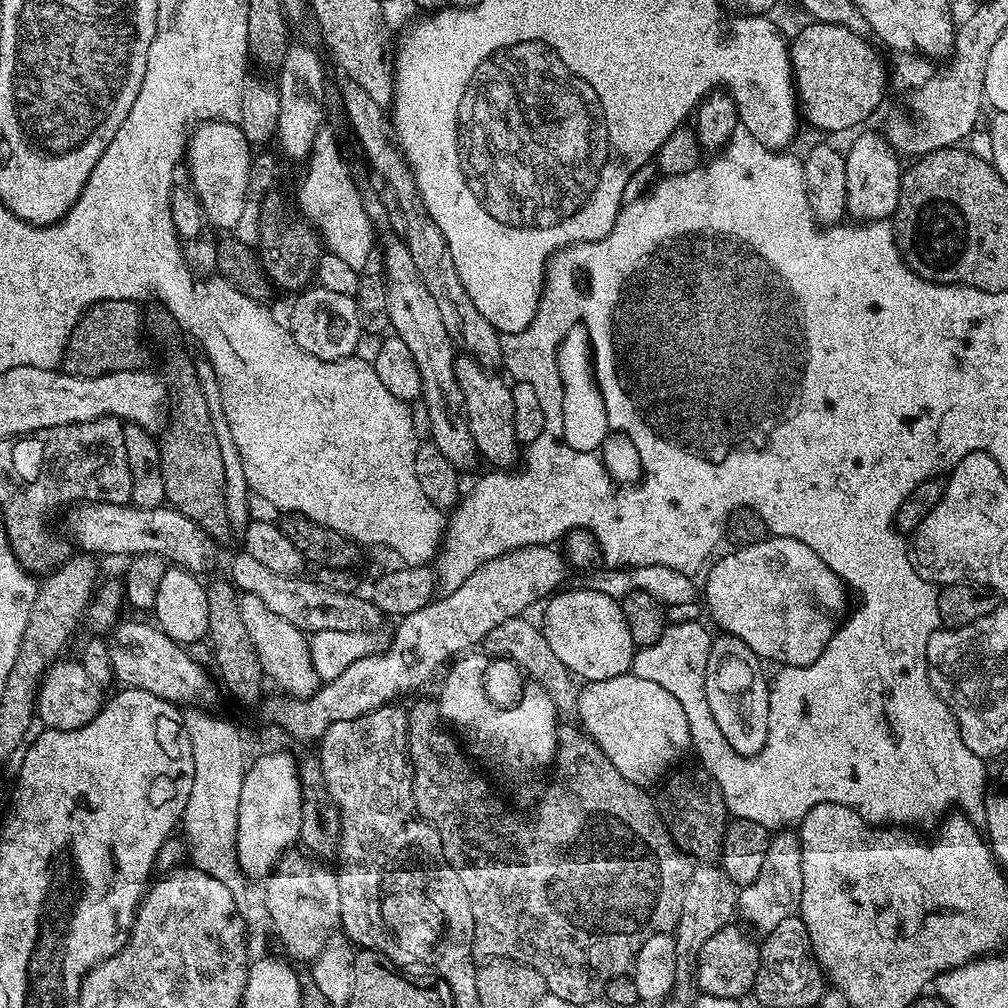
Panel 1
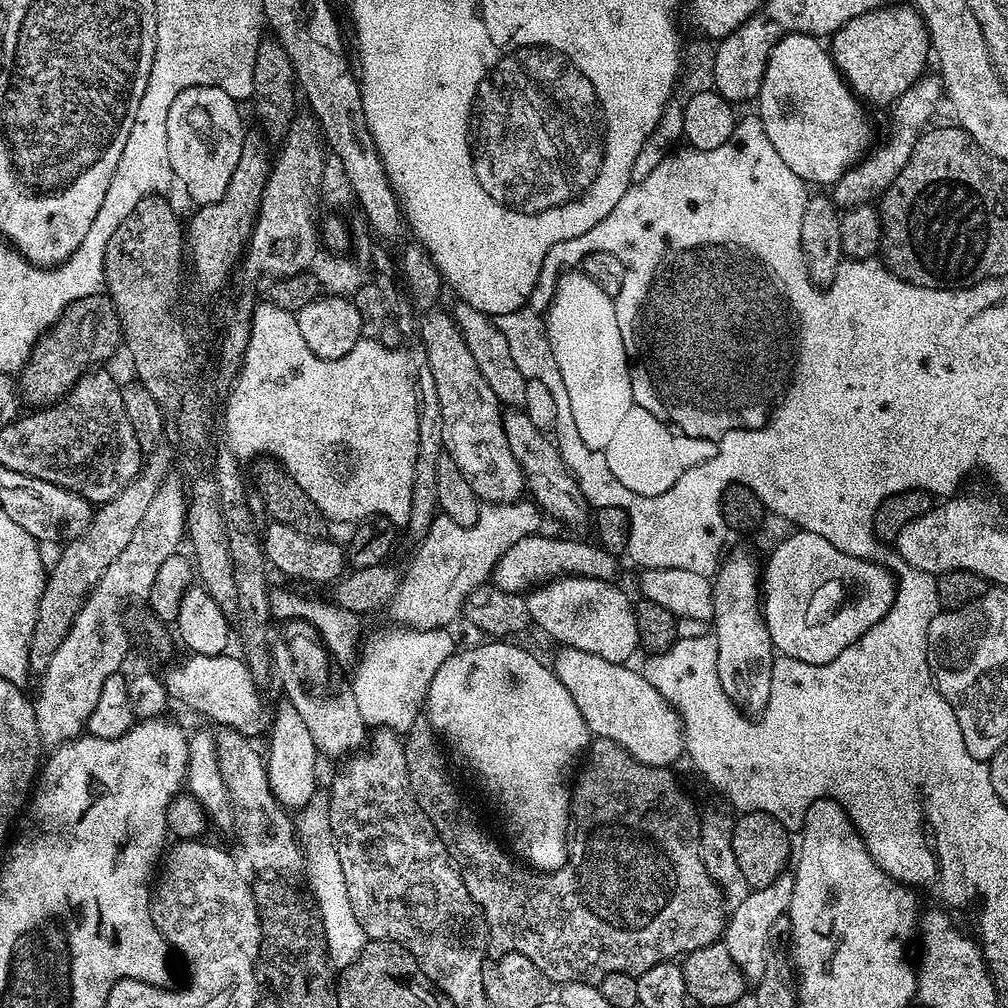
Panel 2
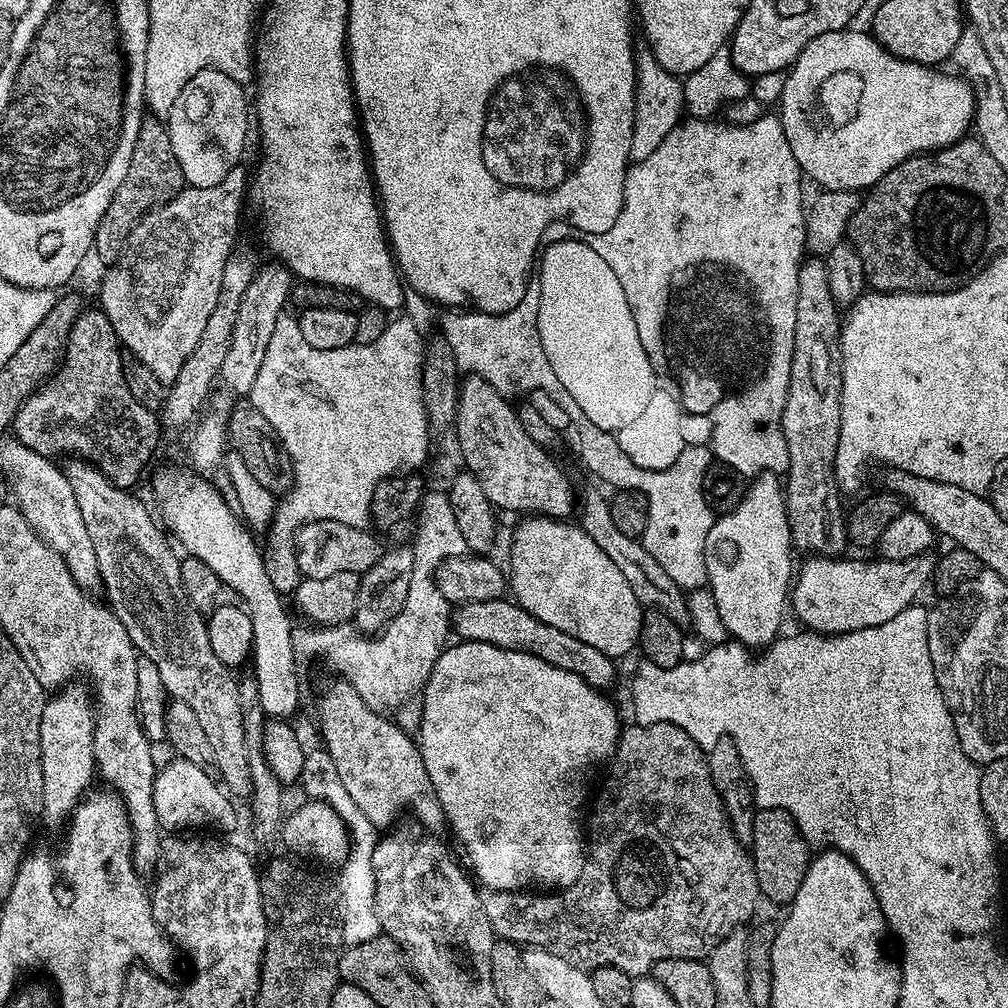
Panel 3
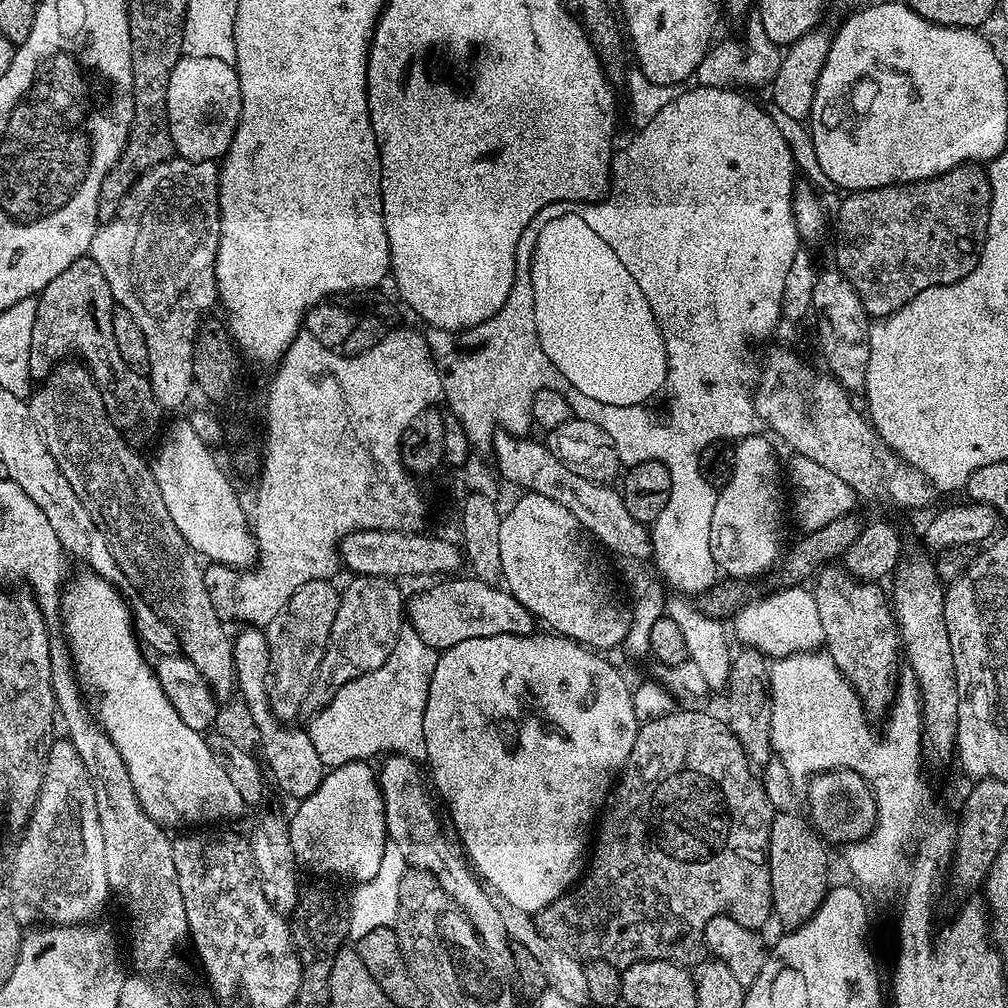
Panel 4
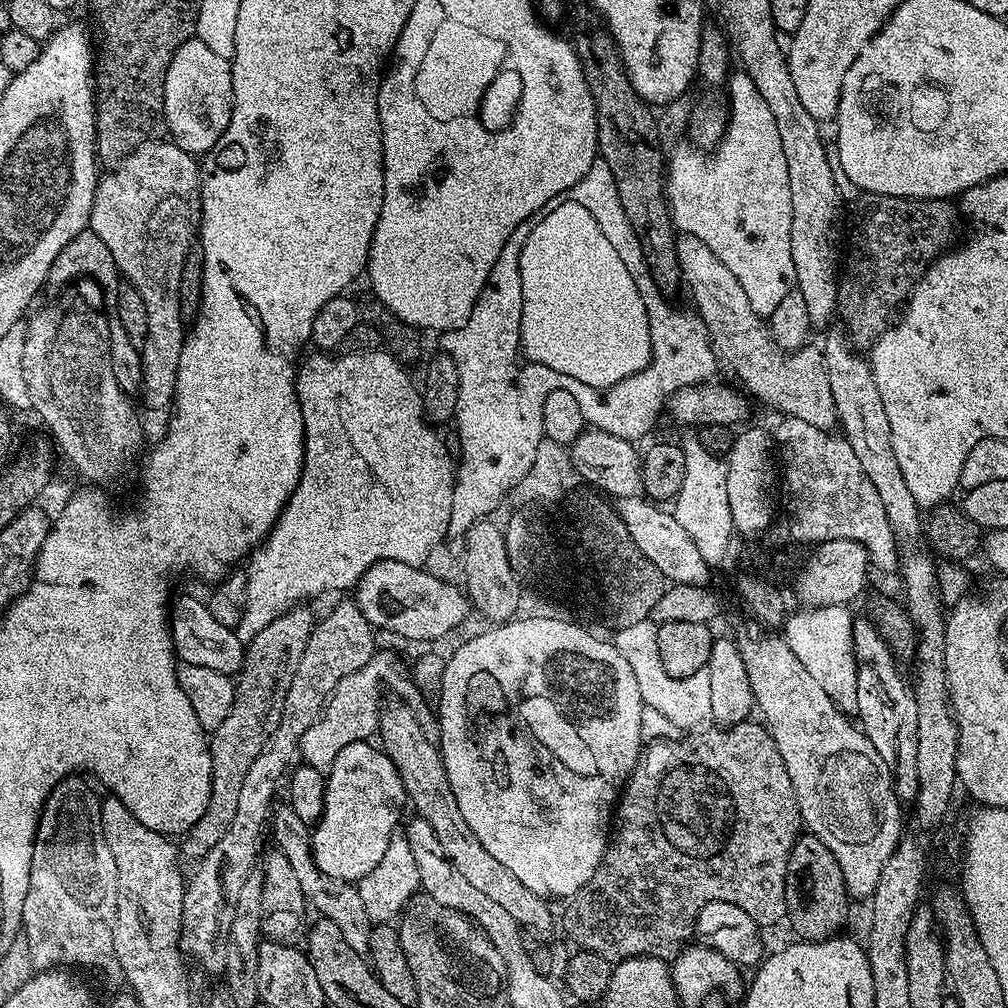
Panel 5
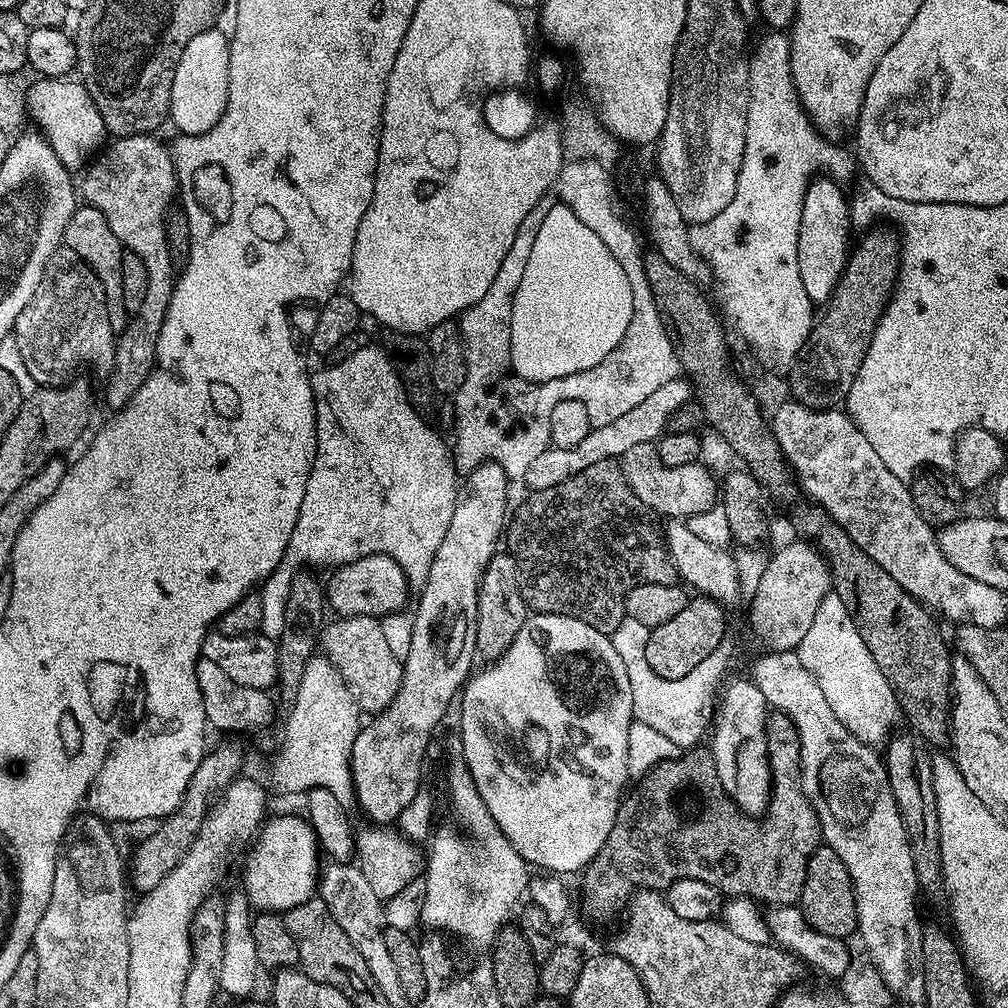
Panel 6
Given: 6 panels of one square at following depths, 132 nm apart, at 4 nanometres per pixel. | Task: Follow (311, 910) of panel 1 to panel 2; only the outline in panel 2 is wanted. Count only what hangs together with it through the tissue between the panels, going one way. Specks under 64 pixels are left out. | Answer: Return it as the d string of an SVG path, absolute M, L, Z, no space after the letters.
M220 728L215 733L216 749L218 750L218 770L222 770L222 782L226 782L228 800L232 804L231 827L236 828L236 836L240 839L240 848L248 859L248 864L256 874L276 874L272 872L296 872L305 867L306 857L296 838L296 825L293 817L285 810L283 805L276 801L276 797L268 789L268 772L266 760L255 748L253 741L247 736L238 734L232 728Z

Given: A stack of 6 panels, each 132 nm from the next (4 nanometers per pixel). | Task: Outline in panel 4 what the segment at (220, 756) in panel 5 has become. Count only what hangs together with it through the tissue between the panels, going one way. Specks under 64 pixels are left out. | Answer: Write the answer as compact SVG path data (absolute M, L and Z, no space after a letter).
M331 579L311 580L306 586L298 586L278 614L274 622L266 625L271 671L268 681L268 701L276 715L284 718L291 708L304 708L304 699L316 681L316 672L324 657L330 638L330 626L334 614L338 614L340 592Z

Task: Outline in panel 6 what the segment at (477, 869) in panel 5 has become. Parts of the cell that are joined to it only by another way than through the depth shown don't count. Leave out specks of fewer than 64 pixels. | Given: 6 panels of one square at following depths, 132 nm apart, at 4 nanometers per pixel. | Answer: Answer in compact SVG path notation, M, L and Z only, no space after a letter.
M350 616L329 623L322 633L322 652L328 657L329 664L338 670L344 685L356 699L361 713L375 714L384 712L390 702L396 700L402 686L404 665L394 656L382 634L382 624L375 616Z

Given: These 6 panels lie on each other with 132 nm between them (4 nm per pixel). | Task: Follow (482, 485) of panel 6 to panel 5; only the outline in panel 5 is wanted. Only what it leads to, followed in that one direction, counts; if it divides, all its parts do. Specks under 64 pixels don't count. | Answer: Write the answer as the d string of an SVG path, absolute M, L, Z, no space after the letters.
M359 740L358 742L350 742L350 746L342 746L342 750L338 750L338 758L334 758L332 767L326 773L326 798L324 799L324 809L319 820L316 821L311 829L312 839L312 858L318 870L322 874L329 875L330 878L338 878L351 882L359 882L366 874L370 874L370 870L374 870L374 866L378 866L378 862L382 862L382 854L386 854L386 846L390 846L393 834L398 830L396 824L400 820L400 811L406 808L406 797L404 787L402 786L402 778L392 759L386 755L375 743L368 740Z

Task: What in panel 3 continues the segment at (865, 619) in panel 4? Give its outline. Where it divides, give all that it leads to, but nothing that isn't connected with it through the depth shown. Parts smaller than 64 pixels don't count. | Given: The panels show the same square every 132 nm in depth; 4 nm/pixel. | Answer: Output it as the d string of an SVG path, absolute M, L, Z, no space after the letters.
M808 258L798 270L798 314L794 320L794 342L790 362L790 382L786 406L782 410L780 429L788 447L788 470L784 489L784 505L788 511L790 534L797 553L840 558L850 548L845 509L840 509L841 489L836 483L836 447L840 441L840 403L844 385L844 363L840 352L842 314L830 294L826 266L820 258Z

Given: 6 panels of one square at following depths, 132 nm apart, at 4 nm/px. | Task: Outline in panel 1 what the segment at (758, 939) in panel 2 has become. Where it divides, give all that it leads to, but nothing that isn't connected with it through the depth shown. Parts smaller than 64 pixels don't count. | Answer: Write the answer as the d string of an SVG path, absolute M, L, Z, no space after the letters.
M780 830L768 841L762 871L754 882L743 885L738 892L738 912L744 915L745 925L753 924L760 934L767 934L785 918L797 915L802 902L802 850L800 837L795 831Z

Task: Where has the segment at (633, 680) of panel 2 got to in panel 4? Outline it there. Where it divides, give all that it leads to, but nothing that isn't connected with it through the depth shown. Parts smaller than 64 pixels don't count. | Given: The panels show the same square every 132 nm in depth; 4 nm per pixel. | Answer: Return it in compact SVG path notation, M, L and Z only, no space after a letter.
M473 576L462 577L443 579L446 581L418 593L407 601L406 616L409 625L428 646L441 652L458 642L469 641L470 638L528 636L535 631L534 615L507 589L482 582Z

